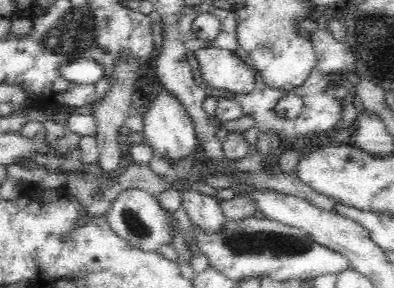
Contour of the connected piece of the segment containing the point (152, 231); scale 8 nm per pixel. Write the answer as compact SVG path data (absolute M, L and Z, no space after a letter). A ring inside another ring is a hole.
M134 189L121 192L114 199L114 203L104 218L106 218L112 233L122 241L126 241L130 248L133 247L142 251L156 251L159 247L171 244L170 240L173 234L167 225L167 214L159 206L155 196Z

